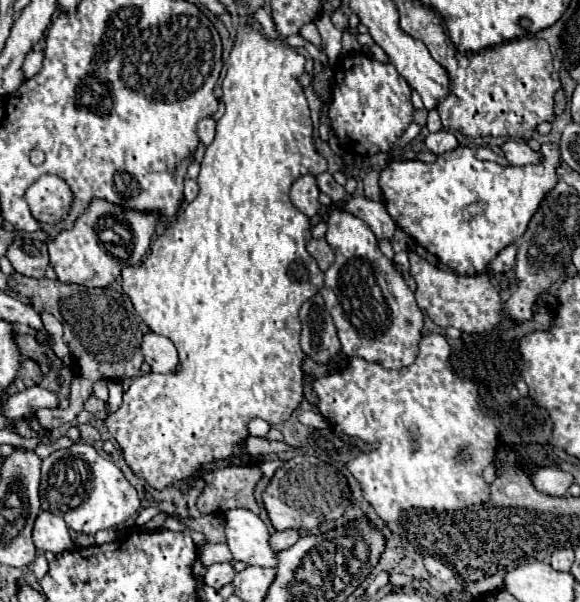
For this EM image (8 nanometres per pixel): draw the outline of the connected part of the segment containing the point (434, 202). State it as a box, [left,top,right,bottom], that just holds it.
[381,142,561,276]

